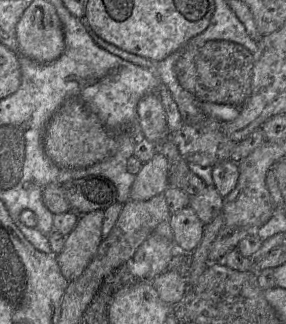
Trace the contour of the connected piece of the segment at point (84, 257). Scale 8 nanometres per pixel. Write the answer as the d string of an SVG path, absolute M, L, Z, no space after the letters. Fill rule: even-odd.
M104 210L81 214L73 230L66 236L62 251L56 255L62 275L70 282L81 275L96 254L101 237Z

